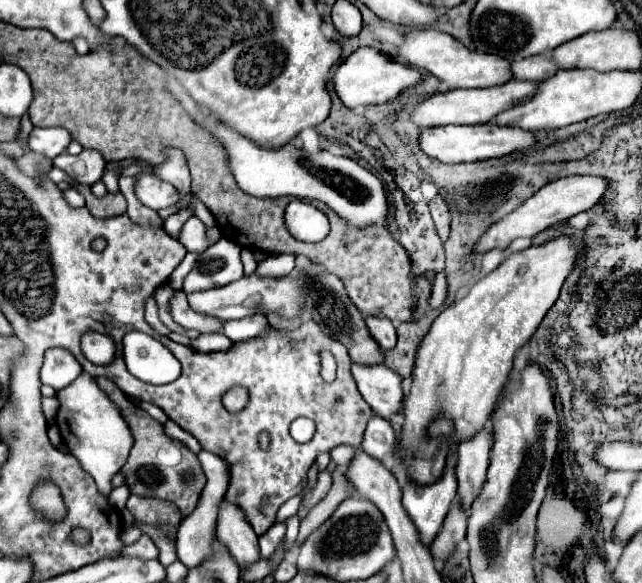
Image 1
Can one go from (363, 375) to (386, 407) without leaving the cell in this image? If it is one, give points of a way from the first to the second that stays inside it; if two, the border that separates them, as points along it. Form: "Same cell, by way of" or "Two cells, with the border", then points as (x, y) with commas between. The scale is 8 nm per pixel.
Same cell, by way of (368, 391), (384, 406)

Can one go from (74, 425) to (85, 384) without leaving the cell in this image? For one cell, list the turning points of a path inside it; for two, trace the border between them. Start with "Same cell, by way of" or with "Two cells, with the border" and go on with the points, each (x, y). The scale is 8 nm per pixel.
Same cell, by way of (93, 422)

